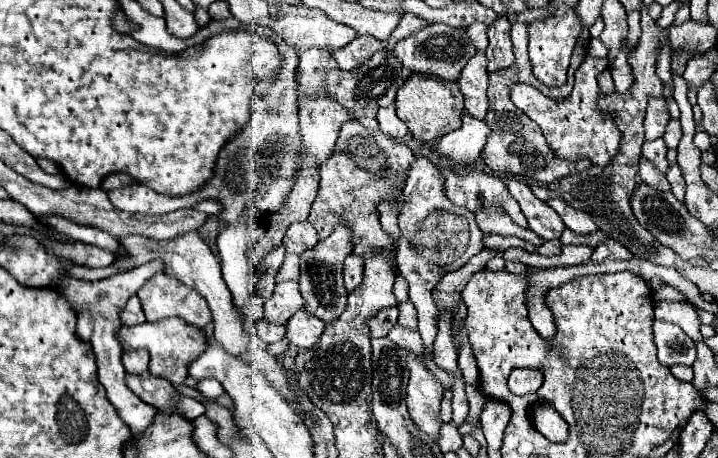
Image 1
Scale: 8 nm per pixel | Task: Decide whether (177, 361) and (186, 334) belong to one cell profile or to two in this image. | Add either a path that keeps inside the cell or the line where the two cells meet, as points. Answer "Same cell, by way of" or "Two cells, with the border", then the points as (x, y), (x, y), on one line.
Same cell, by way of (178, 347)

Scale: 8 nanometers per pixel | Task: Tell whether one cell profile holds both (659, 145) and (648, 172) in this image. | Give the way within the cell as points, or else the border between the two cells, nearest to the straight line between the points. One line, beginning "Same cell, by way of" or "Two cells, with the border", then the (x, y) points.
Two cells, with the border (641, 156), (647, 157), (647, 160), (650, 160), (652, 163), (654, 163), (654, 165), (656, 165), (656, 167), (660, 171), (663, 171), (666, 174)

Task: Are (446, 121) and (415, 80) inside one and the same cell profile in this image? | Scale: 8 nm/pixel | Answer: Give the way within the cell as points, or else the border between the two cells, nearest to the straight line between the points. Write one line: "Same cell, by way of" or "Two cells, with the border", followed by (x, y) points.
Same cell, by way of (429, 102)

